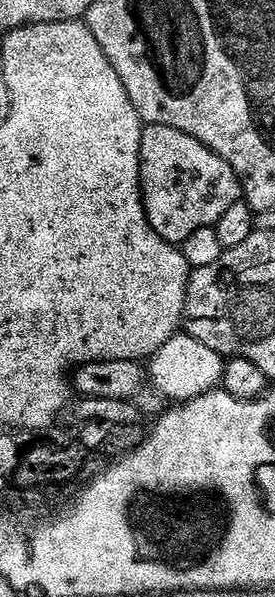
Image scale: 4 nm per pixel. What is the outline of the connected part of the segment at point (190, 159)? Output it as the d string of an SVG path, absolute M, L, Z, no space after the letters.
M165 125L148 126L143 132L141 151L141 179L143 181L143 203L147 206L147 217L151 227L167 243L181 245L197 229L215 227L225 217L230 207L241 199L239 175L213 149L201 141L189 137L189 133Z

